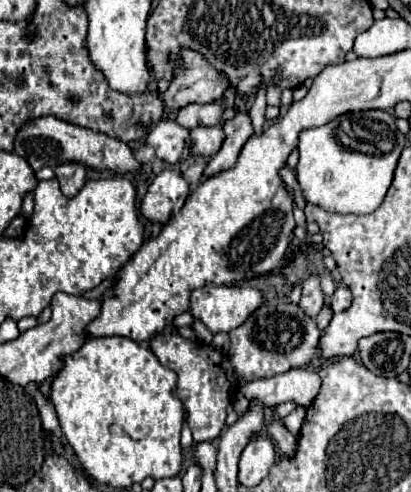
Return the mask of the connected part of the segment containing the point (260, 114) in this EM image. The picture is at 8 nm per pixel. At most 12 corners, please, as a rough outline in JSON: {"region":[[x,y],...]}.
{"region":[[259,87],[249,109],[255,135],[265,123],[265,87]]}

